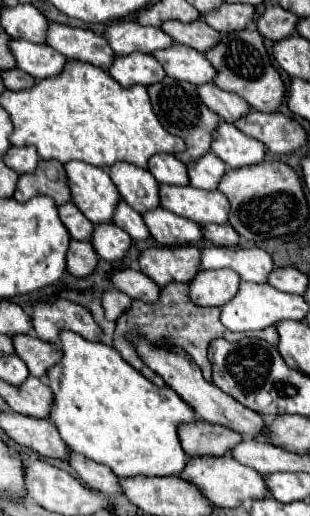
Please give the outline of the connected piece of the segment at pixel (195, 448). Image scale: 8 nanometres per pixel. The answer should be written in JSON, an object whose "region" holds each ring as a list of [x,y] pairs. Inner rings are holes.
{"region":[[[194,422],[192,426],[182,426],[180,442],[190,458],[194,456],[214,456],[222,458],[230,454],[240,442],[242,436],[234,434],[234,430],[226,430],[224,426],[210,426],[210,422]]]}

